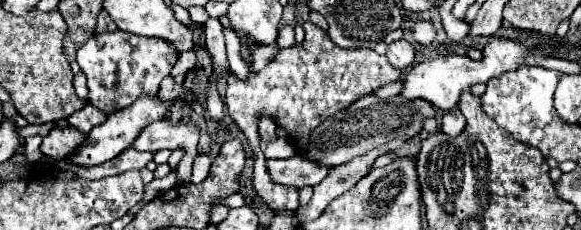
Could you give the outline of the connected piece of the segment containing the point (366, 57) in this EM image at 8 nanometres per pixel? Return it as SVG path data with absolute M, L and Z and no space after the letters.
M305 22L305 42L295 44L291 48L281 48L277 56L261 72L251 72L247 80L229 76L225 104L227 104L229 116L235 120L235 124L245 134L245 138L249 140L255 152L253 188L257 196L275 212L281 212L281 210L295 212L299 208L298 190L269 180L269 174L265 168L265 156L259 150L257 124L261 114L275 118L277 124L289 132L291 140L297 142L299 148L303 148L309 140L311 130L319 126L323 120L347 108L361 96L371 94L379 86L395 82L399 78L401 78L401 70L393 68L385 56L367 48L343 50L333 40L329 40L327 32L323 32L311 22Z

